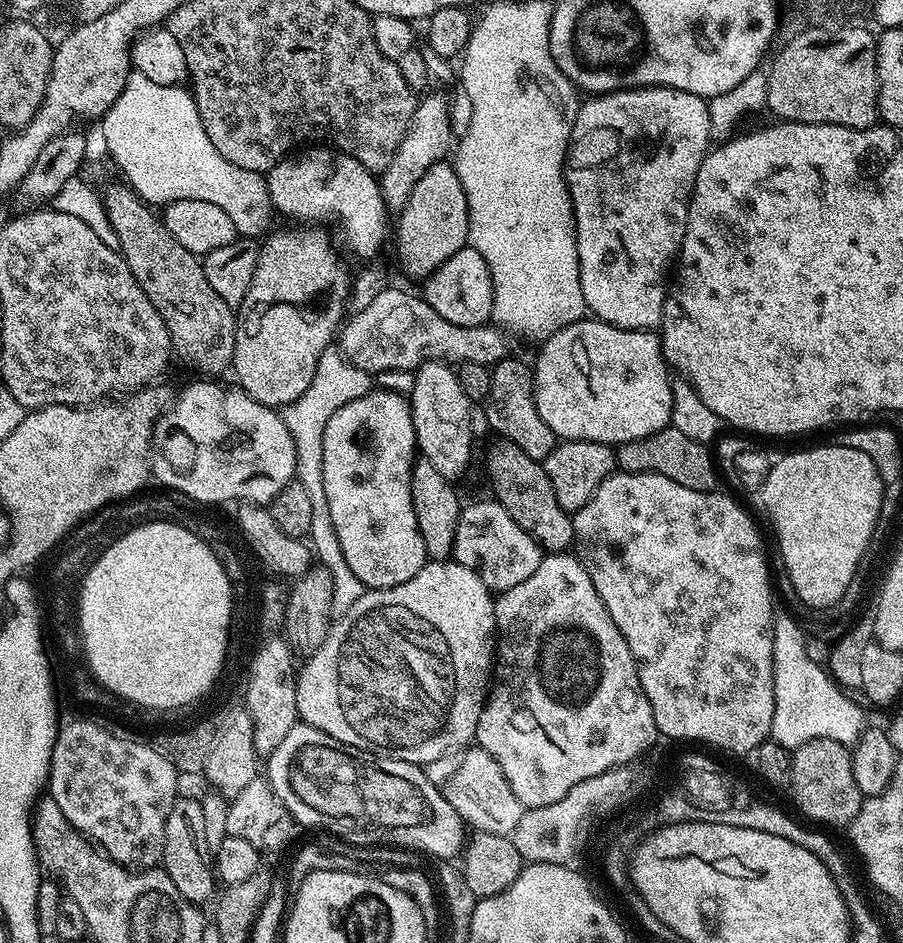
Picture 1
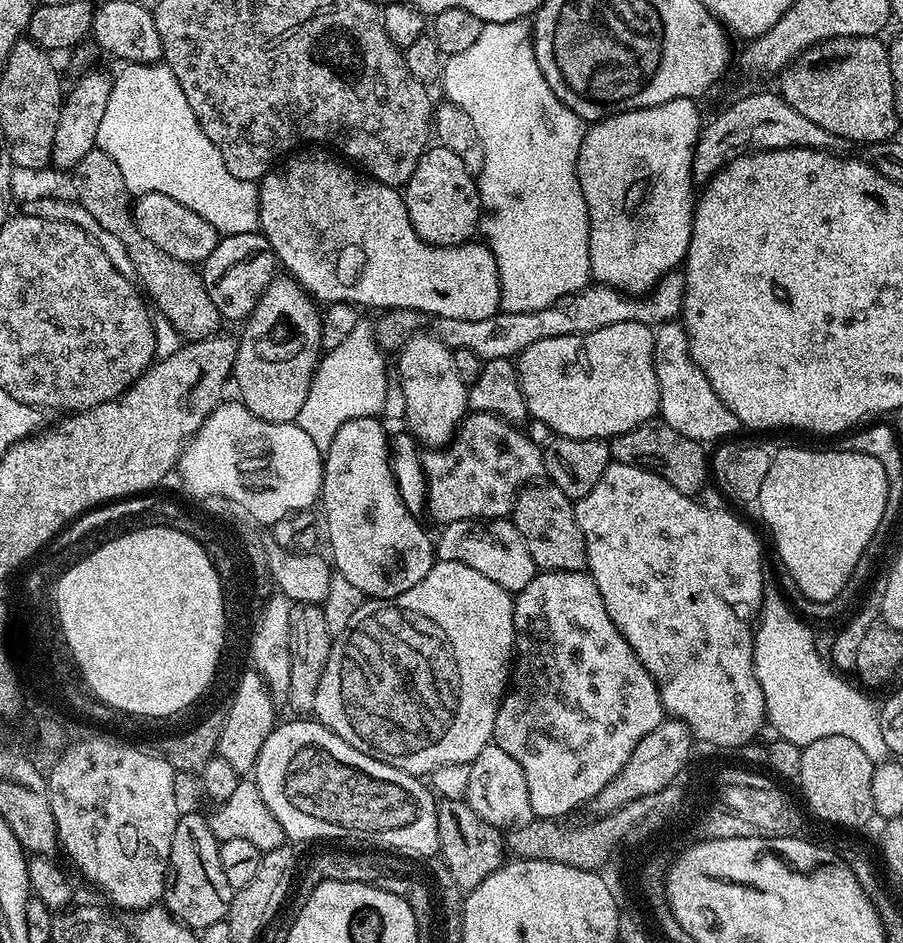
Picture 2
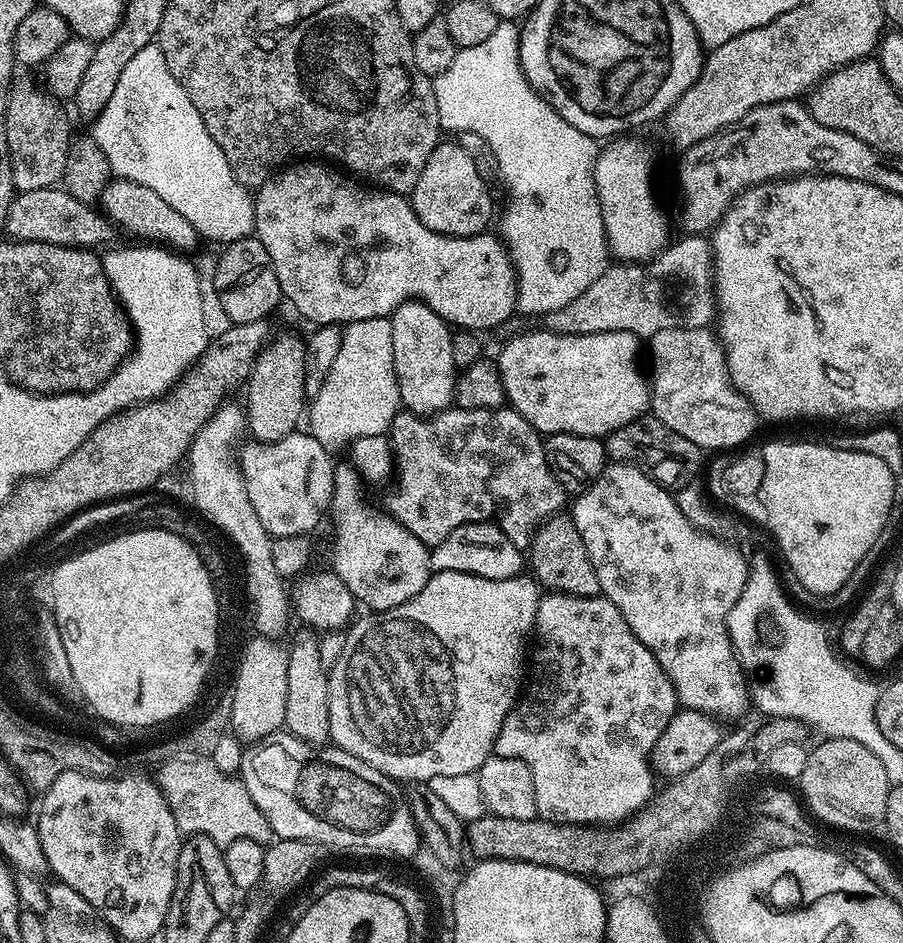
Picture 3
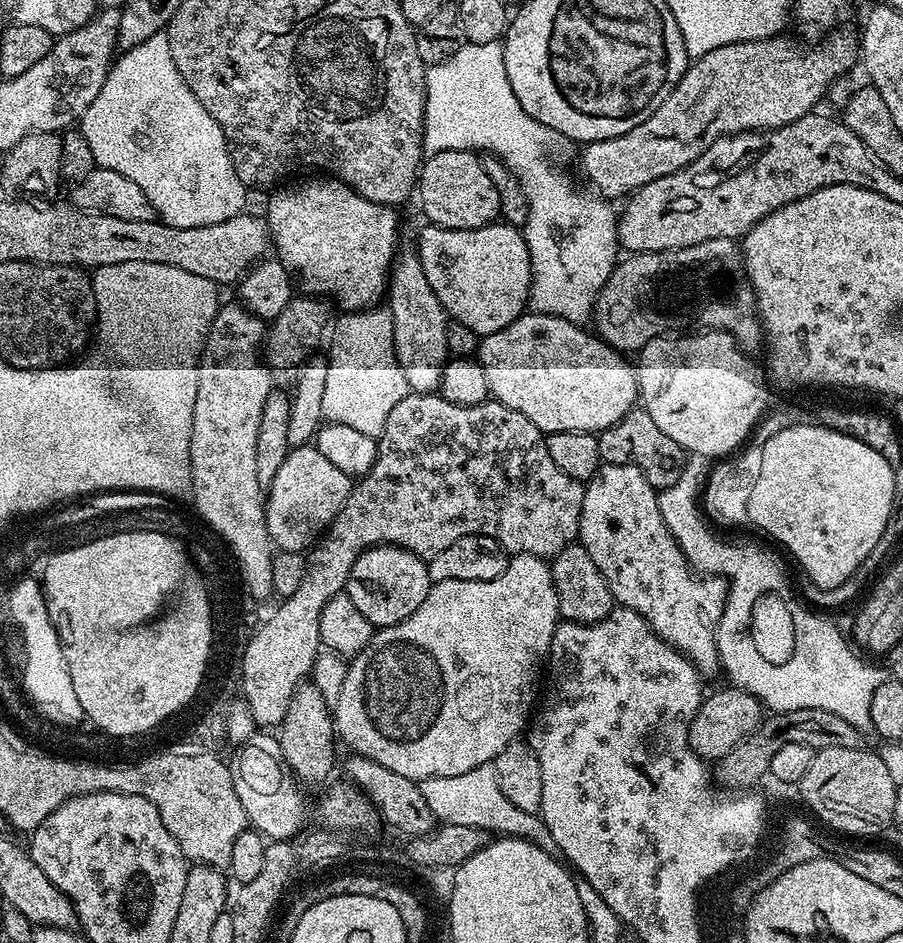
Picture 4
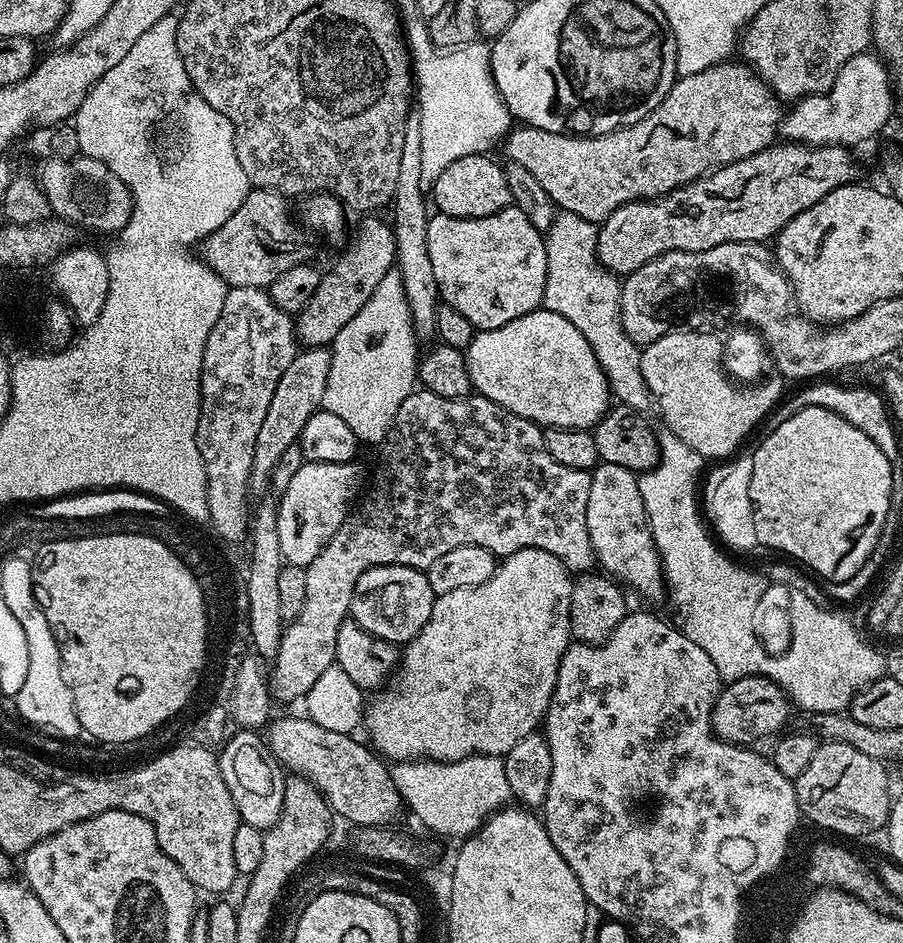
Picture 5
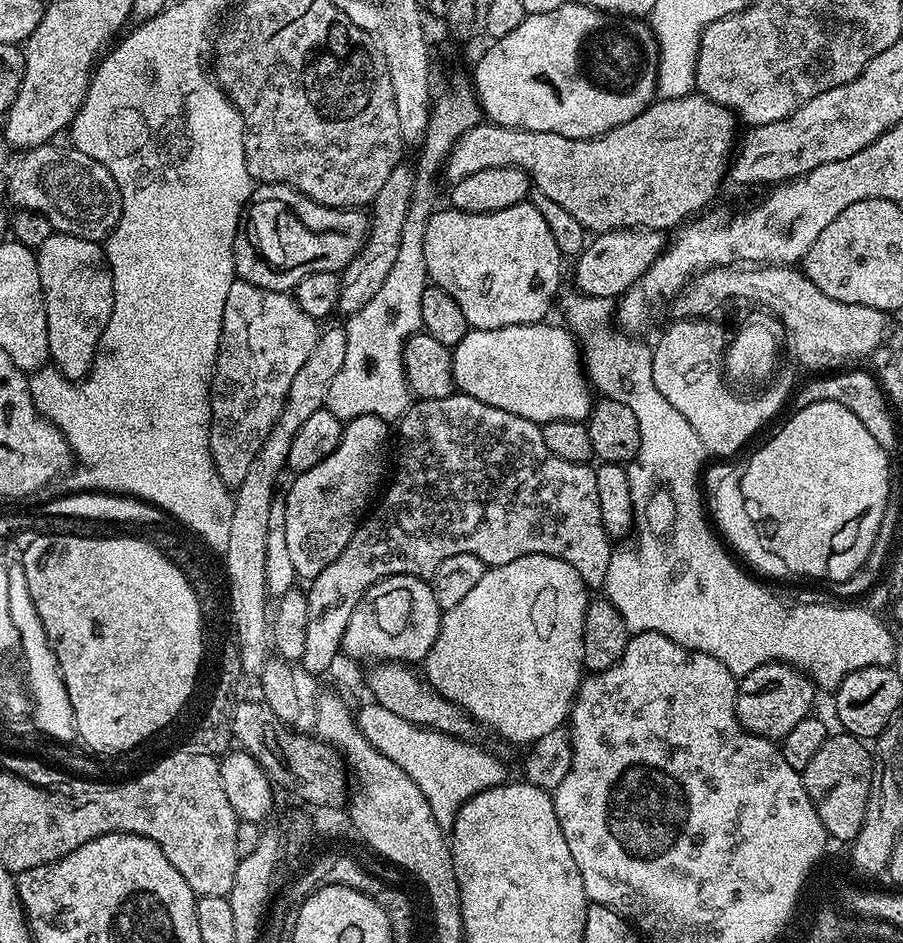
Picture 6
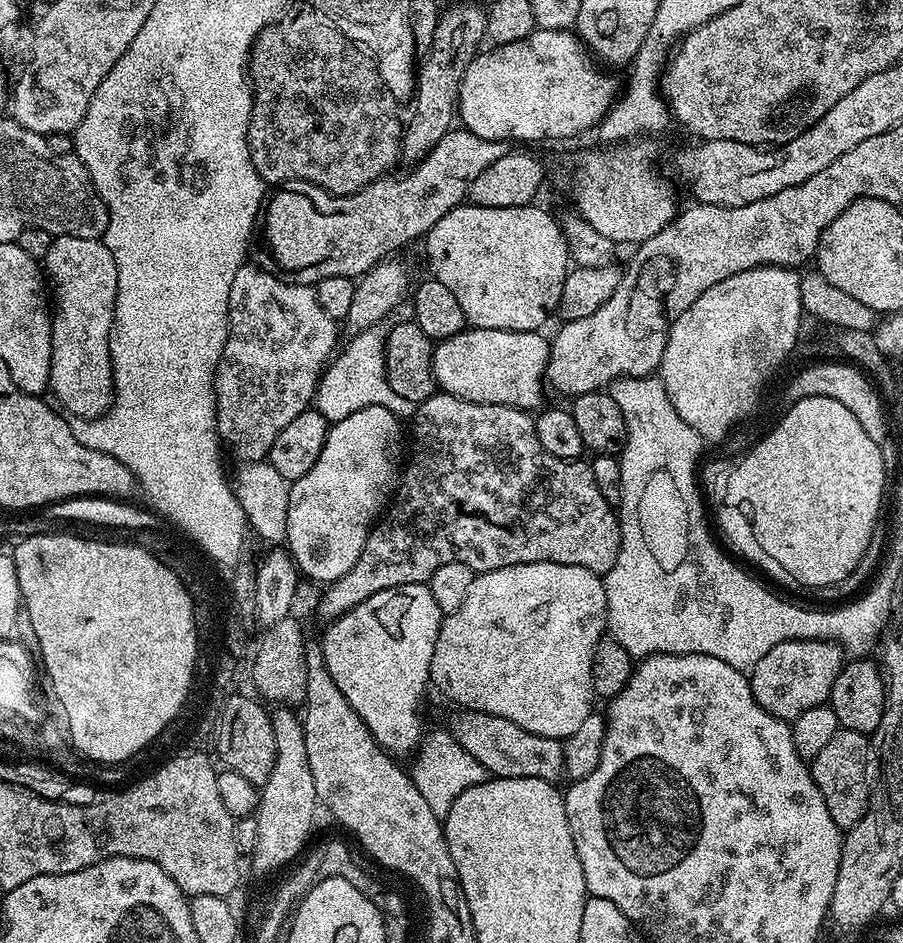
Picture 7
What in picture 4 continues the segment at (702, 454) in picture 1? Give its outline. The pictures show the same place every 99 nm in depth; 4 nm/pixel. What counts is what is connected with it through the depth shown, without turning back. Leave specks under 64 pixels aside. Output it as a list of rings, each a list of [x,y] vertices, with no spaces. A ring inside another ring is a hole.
[[[637,406],[627,412],[618,422],[614,422],[614,426],[599,433],[599,437],[598,450],[604,464],[638,466],[638,470],[642,470],[642,474],[646,474],[652,487],[657,490],[674,486],[678,482],[678,478],[682,478],[686,459],[684,448],[678,446],[678,442],[674,442],[674,438],[669,438],[656,425],[654,418],[650,418],[650,414],[644,412],[643,407]]]

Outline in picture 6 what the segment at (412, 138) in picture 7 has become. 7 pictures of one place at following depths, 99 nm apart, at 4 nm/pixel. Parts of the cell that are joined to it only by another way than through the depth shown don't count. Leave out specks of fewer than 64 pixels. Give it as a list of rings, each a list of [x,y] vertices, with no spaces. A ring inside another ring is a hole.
[[[402,162],[390,170],[390,178],[386,178],[386,183],[382,185],[382,190],[378,190],[376,197],[372,199],[370,205],[370,219],[368,221],[368,237],[364,240],[364,245],[360,247],[360,252],[349,262],[344,271],[339,273],[340,293],[336,307],[341,317],[353,316],[386,282],[386,277],[390,275],[390,269],[394,266],[396,255],[398,255],[398,245],[402,242],[402,222],[406,222],[408,207],[414,194],[416,185],[415,167],[408,162]]]

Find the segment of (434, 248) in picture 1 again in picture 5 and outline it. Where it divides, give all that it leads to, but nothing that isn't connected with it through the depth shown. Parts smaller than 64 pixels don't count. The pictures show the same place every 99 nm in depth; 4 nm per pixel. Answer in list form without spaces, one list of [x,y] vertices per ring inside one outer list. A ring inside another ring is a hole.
[[[481,154],[458,158],[454,162],[450,162],[450,166],[446,166],[446,170],[442,170],[442,174],[438,174],[438,178],[430,189],[430,200],[434,208],[434,203],[436,203],[435,211],[439,215],[454,218],[486,218],[490,214],[498,214],[503,208],[509,207],[513,203],[507,171],[503,167],[500,169],[490,157],[491,155]]]

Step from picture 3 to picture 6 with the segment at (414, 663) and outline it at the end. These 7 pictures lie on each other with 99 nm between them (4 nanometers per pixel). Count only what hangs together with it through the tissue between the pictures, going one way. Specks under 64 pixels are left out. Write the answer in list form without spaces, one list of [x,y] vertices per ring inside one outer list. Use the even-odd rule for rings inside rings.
[[[526,554],[522,558],[514,558],[514,562],[489,567],[482,574],[478,586],[474,586],[474,590],[470,590],[470,594],[466,594],[466,598],[462,598],[462,602],[458,602],[458,606],[447,609],[441,615],[438,638],[434,638],[434,646],[422,661],[423,675],[438,690],[438,694],[442,694],[447,700],[467,712],[477,724],[483,726],[487,731],[489,728],[490,731],[497,732],[502,739],[509,740],[512,744],[530,746],[545,734],[561,731],[565,727],[568,713],[572,711],[572,700],[576,697],[576,691],[580,688],[581,679],[586,672],[582,630],[586,622],[586,610],[589,603],[590,589],[582,582],[578,570],[574,570],[574,566],[570,566],[570,562],[562,562],[558,558],[550,558],[546,554]]]

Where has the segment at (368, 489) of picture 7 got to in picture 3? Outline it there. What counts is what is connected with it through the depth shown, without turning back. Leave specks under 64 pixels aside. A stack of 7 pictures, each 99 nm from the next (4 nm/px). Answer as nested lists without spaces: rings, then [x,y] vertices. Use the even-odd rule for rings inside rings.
[[[304,430],[294,431],[273,444],[251,443],[245,443],[239,449],[240,472],[244,475],[246,494],[250,494],[250,504],[254,506],[254,514],[258,514],[268,535],[275,538],[312,534],[312,531],[319,526],[320,519],[323,516],[325,519],[326,513],[332,507],[332,491],[336,473],[333,453],[327,452],[322,446],[322,442],[318,442]]]

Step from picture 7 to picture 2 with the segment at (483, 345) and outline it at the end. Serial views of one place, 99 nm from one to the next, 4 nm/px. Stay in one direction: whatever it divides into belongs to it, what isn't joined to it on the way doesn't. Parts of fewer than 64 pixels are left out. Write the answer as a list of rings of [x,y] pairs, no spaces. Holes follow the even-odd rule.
[[[614,322],[614,326],[602,326],[600,330],[594,330],[593,332],[587,332],[586,334],[582,334],[581,336],[559,336],[558,338],[542,338],[542,342],[534,342],[534,346],[526,346],[526,350],[520,353],[518,359],[515,361],[516,365],[516,376],[520,380],[520,389],[522,390],[522,394],[526,398],[526,406],[528,407],[528,415],[534,421],[541,420],[542,423],[545,424],[546,427],[549,428],[549,433],[555,434],[557,436],[569,436],[570,438],[594,438],[595,440],[599,440],[601,438],[611,438],[617,436],[618,434],[626,434],[630,430],[634,430],[640,424],[649,423],[659,413],[660,410],[660,395],[658,394],[658,378],[654,374],[654,358],[652,355],[654,354],[654,342],[656,341],[656,337],[654,335],[653,329],[649,327],[647,324],[643,324],[642,322]]]

